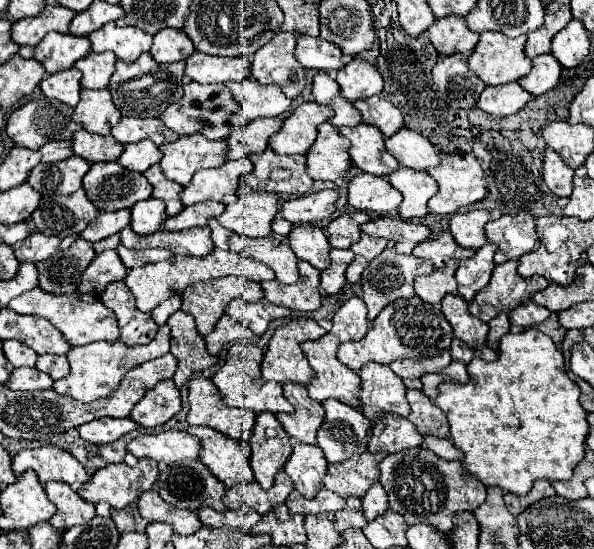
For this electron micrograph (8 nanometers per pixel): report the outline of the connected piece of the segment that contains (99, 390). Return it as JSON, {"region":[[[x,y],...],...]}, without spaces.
{"region":[[[166,324],[160,326],[156,338],[146,346],[126,346],[120,340],[74,346],[66,354],[68,362],[70,362],[70,374],[66,378],[54,382],[54,390],[62,396],[70,396],[70,398],[80,400],[84,404],[90,404],[98,398],[108,398],[108,396],[112,396],[114,390],[118,390],[118,386],[120,386],[120,382],[128,370],[140,366],[142,362],[148,362],[148,360],[154,360],[154,358],[168,354],[168,348],[170,348],[170,328]]]}

